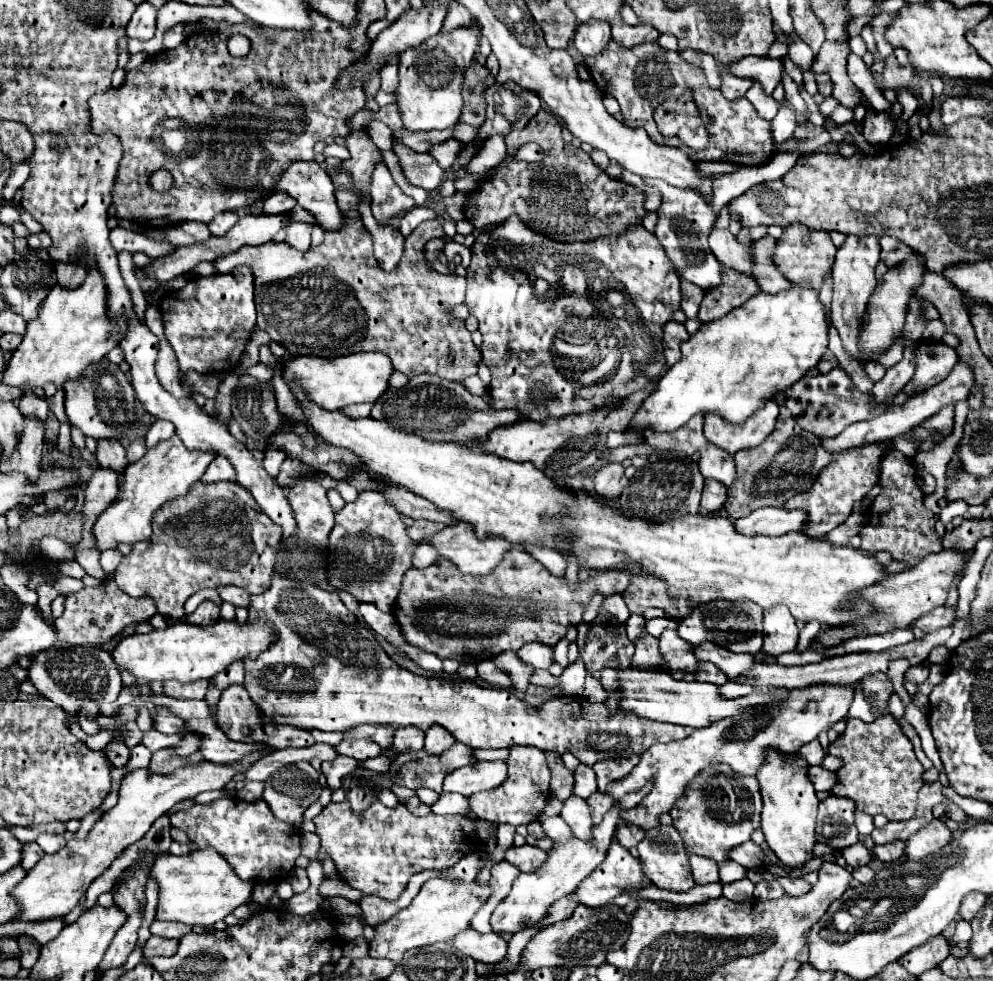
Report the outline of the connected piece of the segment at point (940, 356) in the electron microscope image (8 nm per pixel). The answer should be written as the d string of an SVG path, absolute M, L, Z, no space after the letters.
M940 341L920 343L916 349L916 371L910 383L904 387L904 391L908 395L924 393L928 387L944 381L956 363L958 355L952 347Z

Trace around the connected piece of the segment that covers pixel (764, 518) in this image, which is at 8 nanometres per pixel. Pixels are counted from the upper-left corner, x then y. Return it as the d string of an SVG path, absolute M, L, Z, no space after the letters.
M762 507L750 513L748 517L742 517L734 521L738 525L738 531L742 533L766 533L766 535L784 535L790 531L802 531L806 525L806 513L800 509L788 511L788 509L774 509L774 507Z

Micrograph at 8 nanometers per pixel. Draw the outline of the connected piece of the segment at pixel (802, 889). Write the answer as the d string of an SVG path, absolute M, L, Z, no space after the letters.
M780 877L778 881L780 881L780 885L784 887L784 891L786 891L788 895L802 895L802 893L808 893L808 891L812 889L812 885L810 885L808 881L804 881L804 879L796 879L796 881L792 881L792 879Z

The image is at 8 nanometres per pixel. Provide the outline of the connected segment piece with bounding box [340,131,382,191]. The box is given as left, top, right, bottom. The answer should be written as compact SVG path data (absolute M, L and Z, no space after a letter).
M354 131L350 137L346 137L346 143L348 143L350 159L346 159L340 165L340 169L352 173L352 179L360 191L368 191L370 173L374 171L374 163L380 161L382 155L364 131Z

